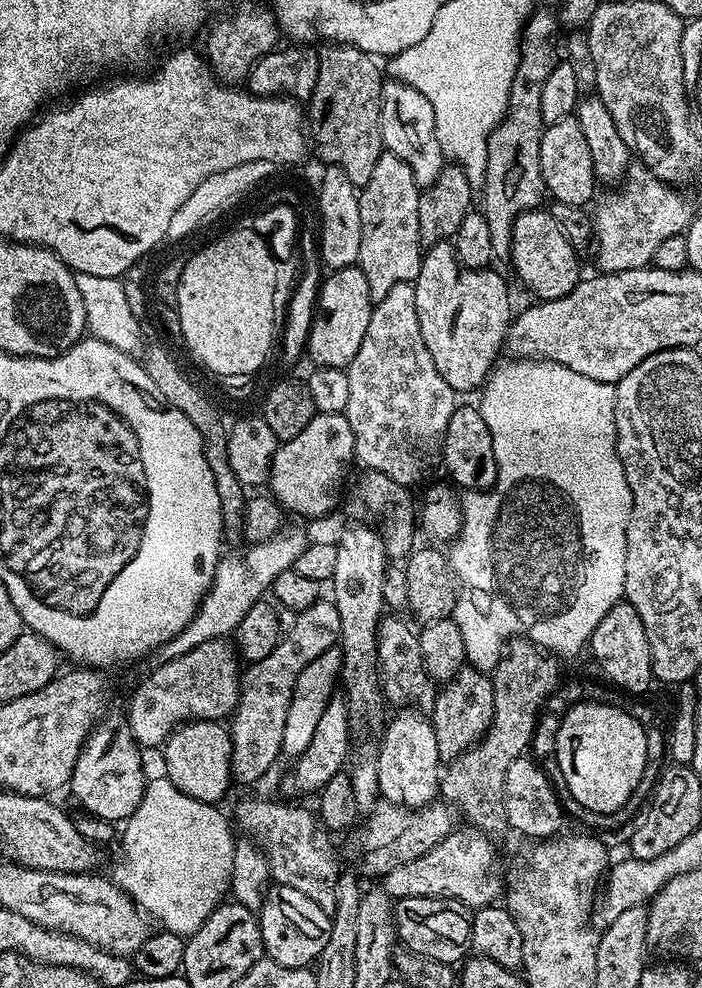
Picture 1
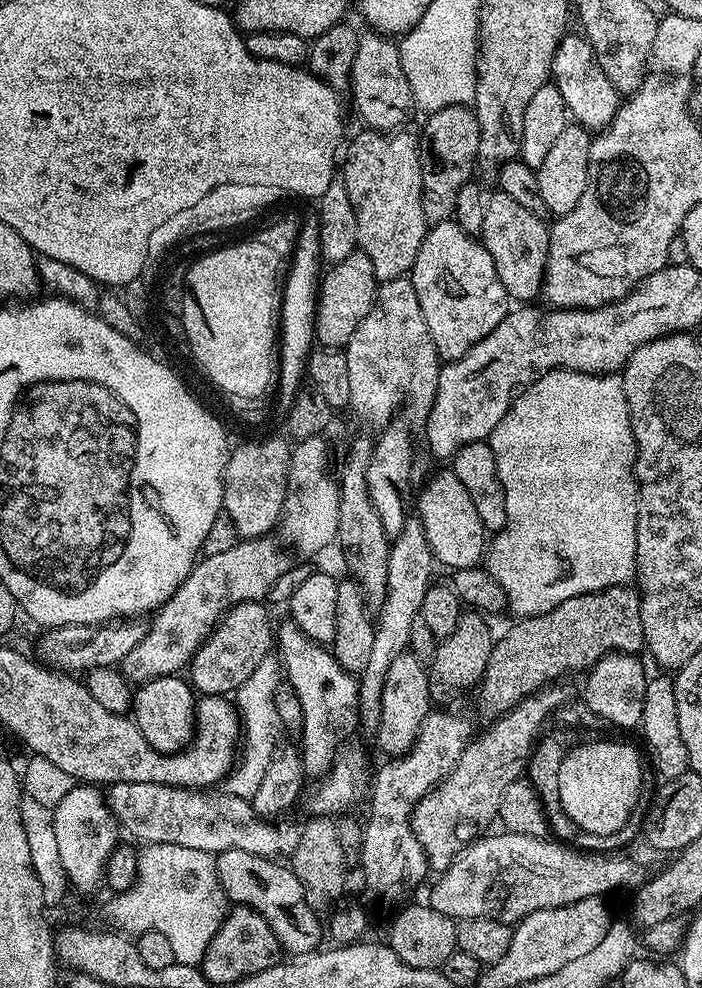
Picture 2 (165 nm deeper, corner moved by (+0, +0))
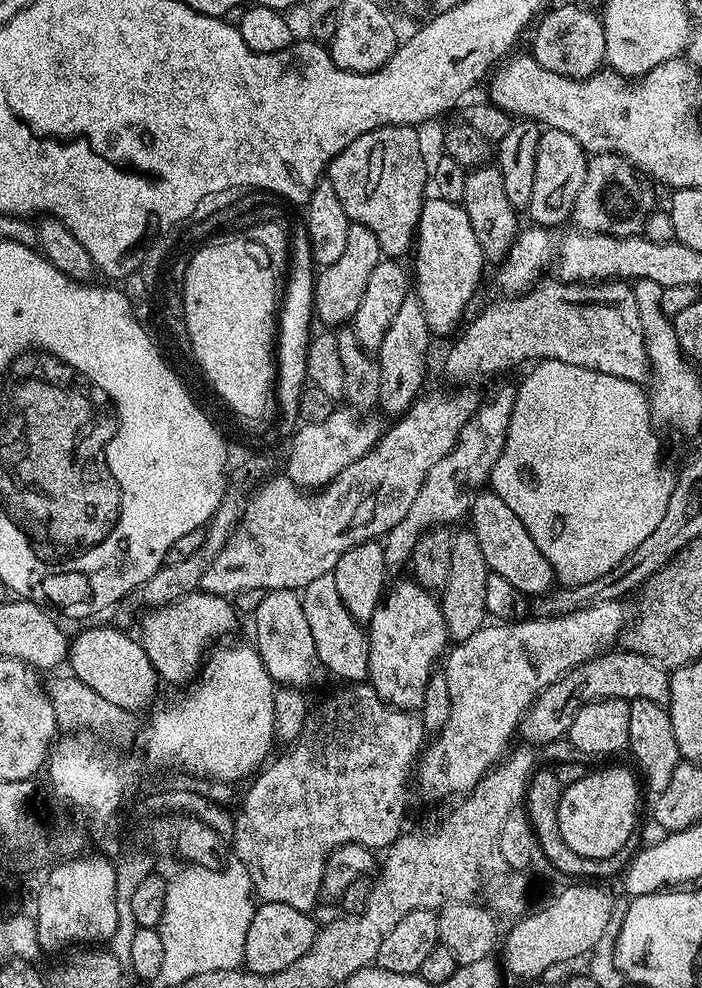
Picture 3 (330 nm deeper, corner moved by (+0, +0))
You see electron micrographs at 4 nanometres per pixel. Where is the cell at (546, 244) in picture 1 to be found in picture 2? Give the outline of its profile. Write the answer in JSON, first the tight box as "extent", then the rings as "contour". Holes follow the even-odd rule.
{"extent":[478,190,550,302],"contour":[[[499,190],[493,191],[493,196],[489,195],[485,199],[486,219],[482,222],[482,230],[478,233],[479,239],[482,241],[485,250],[490,254],[490,258],[494,258],[494,270],[498,270],[498,278],[502,278],[502,286],[506,286],[506,294],[509,301],[512,302],[532,302],[535,296],[541,295],[544,286],[544,271],[546,270],[546,258],[548,257],[548,234],[550,231],[549,225],[545,223],[539,216],[535,216],[530,210],[526,210],[526,206],[521,206],[518,202],[514,202],[514,198],[510,198],[505,192]]]}

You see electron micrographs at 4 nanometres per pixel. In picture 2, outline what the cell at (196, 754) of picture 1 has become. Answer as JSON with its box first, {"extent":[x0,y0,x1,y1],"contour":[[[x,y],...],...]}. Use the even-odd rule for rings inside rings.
{"extent":[131,675,198,752],"contour":[[[183,675],[163,676],[143,681],[132,693],[131,719],[136,721],[142,738],[159,752],[181,752],[196,734],[196,702],[198,696]]]}

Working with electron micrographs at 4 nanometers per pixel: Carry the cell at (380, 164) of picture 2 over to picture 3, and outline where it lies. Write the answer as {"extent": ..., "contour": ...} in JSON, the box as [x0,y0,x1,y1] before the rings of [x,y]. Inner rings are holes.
{"extent":[326,124,430,258],"contour":[[[410,124],[375,128],[362,134],[362,138],[354,138],[328,163],[326,179],[334,186],[342,210],[346,210],[351,223],[366,226],[374,233],[381,253],[388,258],[404,258],[407,252],[409,255],[426,199],[424,187],[427,189],[430,184],[430,168],[427,163],[424,165],[416,132],[419,131]]]}

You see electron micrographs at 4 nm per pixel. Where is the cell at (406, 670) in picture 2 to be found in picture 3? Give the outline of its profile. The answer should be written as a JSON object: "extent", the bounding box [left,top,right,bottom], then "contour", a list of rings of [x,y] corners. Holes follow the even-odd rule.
{"extent":[367,578,449,713],"contour":[[[407,578],[397,588],[389,587],[379,606],[374,610],[368,628],[367,683],[391,708],[415,713],[423,706],[426,684],[437,667],[436,659],[445,655],[449,647],[448,627],[440,609],[440,601]]]}

